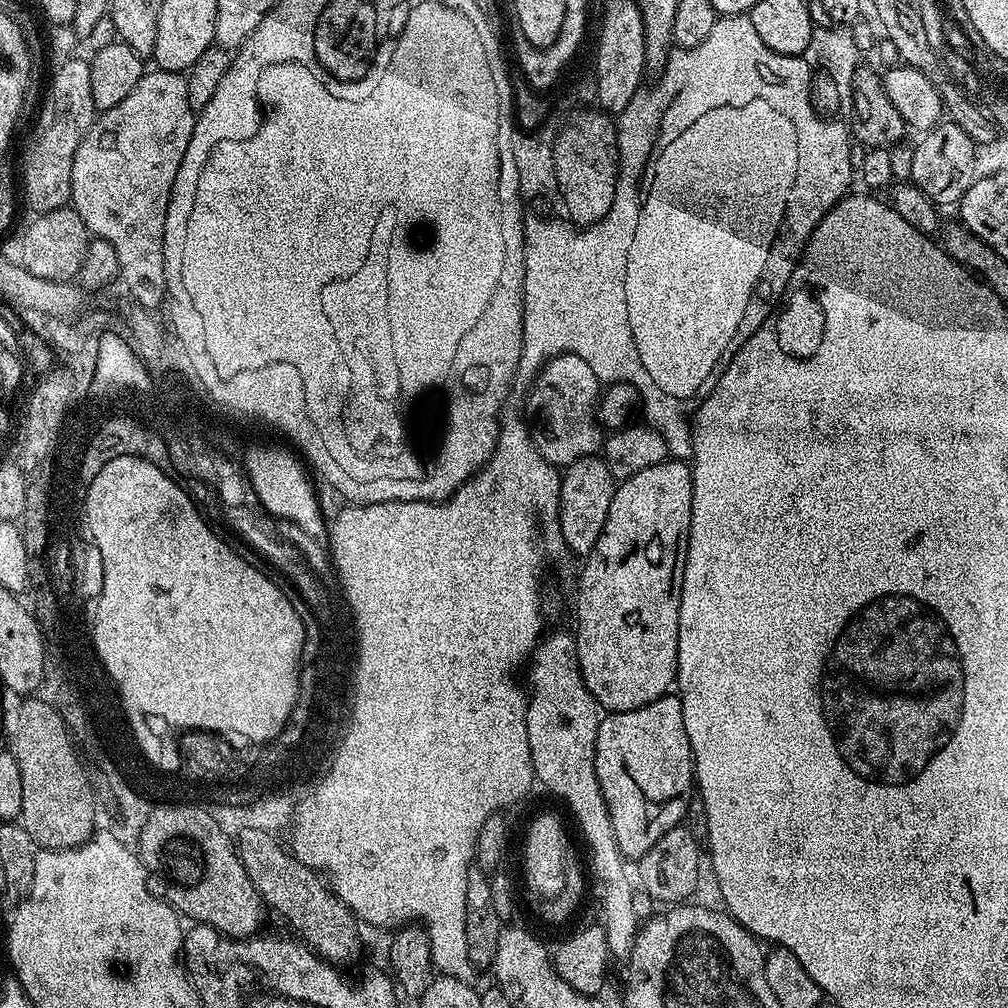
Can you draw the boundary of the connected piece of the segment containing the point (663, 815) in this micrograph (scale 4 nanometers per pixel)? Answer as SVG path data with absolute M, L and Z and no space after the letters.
M665 694L638 710L608 712L601 719L600 725L598 726L598 738L596 739L596 773L598 774L600 789L606 798L606 806L610 810L610 822L614 822L614 838L618 838L618 846L622 850L622 854L629 858L639 858L646 855L650 850L650 846L654 846L654 842L658 842L658 838L662 838L662 834L666 834L670 829L677 827L683 821L680 819L687 814L688 803L691 802L692 796L694 800L692 747L690 746L690 738L686 734L686 722L682 718L682 702L680 701L679 695Z

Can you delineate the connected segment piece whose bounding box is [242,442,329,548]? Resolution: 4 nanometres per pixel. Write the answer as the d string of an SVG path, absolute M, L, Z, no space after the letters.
M274 442L266 448L254 448L248 453L249 459L243 462L242 467L248 475L250 486L271 517L280 522L289 520L297 528L297 533L309 537L320 536L320 544L328 548L328 530L309 469L295 451L287 452L276 444Z

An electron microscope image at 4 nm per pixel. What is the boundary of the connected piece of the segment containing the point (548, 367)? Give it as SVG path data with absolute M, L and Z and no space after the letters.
M562 354L553 356L537 375L539 384L533 392L530 412L535 414L533 427L546 462L563 470L582 458L597 455L606 436L598 419L602 385L594 370L578 354Z

